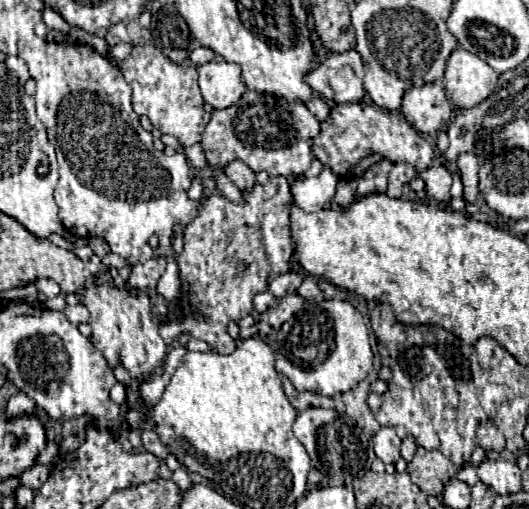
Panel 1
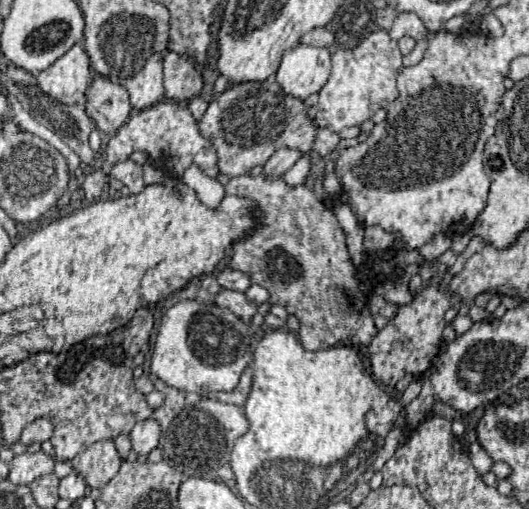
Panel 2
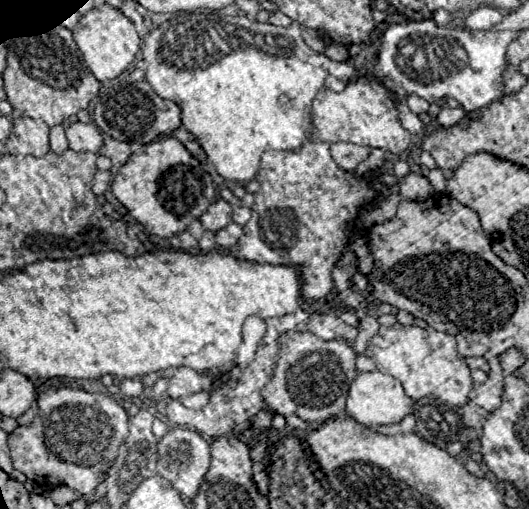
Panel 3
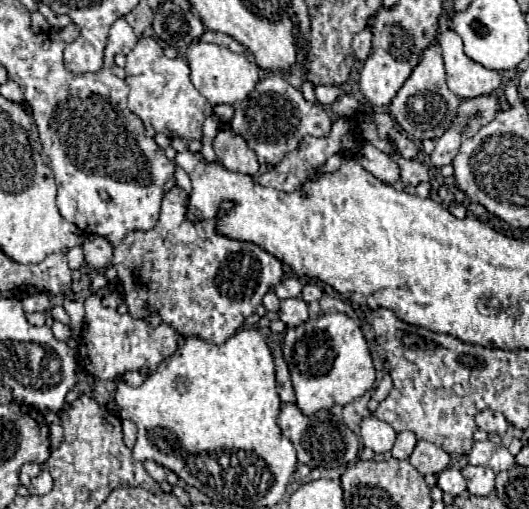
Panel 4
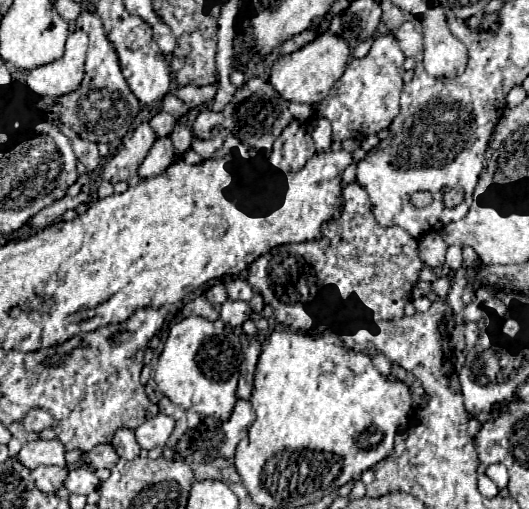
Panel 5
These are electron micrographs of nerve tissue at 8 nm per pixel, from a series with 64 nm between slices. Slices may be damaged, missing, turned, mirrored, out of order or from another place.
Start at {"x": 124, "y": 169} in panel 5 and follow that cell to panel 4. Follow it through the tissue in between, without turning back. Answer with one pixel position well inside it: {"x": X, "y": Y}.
{"x": 412, "y": 172}

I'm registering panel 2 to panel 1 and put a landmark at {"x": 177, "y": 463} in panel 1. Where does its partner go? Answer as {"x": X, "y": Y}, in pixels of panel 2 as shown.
{"x": 365, "y": 470}

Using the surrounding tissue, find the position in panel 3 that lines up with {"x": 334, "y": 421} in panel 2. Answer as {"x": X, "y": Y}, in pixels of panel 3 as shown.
{"x": 257, "y": 86}

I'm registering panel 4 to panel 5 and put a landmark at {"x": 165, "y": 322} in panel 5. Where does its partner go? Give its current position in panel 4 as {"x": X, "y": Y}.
{"x": 363, "y": 322}

